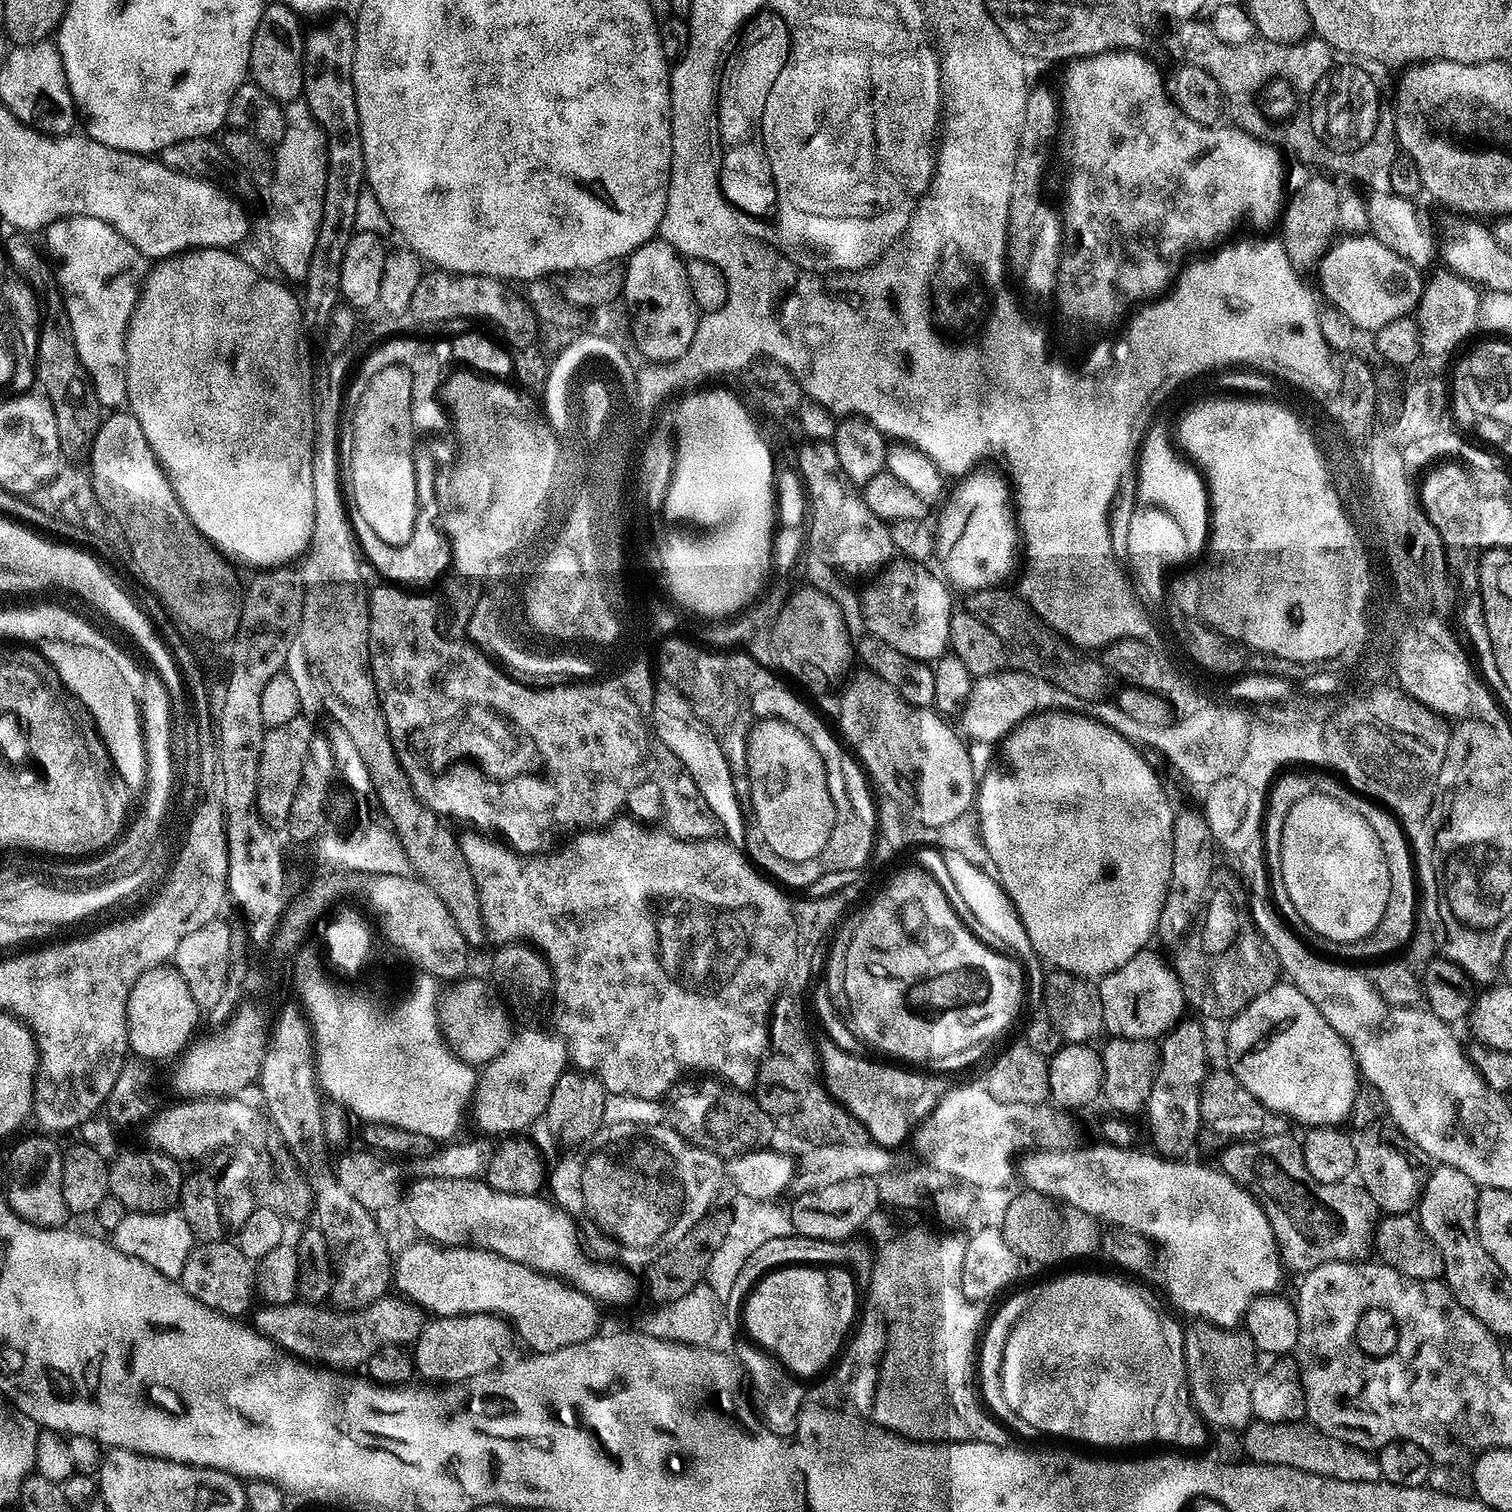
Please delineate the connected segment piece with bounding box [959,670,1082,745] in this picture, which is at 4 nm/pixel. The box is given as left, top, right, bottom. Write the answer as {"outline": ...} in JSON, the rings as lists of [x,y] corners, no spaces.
{"outline":[[[1005,670],[995,672],[994,675],[973,679],[972,690],[961,713],[960,719],[962,720],[959,727],[969,741],[995,745],[997,742],[1003,741],[1004,737],[1010,735],[1012,729],[1017,728],[1031,716],[1038,716],[1041,712],[1076,710],[1081,707],[1081,704],[1082,702],[1078,698],[1074,698],[1074,694],[1066,694],[1066,690],[1062,690],[1042,678],[1031,676],[1025,672]]]}

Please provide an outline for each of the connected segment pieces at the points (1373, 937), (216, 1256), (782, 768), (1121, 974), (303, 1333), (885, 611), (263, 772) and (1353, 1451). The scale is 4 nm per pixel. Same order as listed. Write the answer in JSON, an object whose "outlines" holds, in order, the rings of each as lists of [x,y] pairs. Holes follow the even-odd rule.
{"outlines":[[[[1347,786],[1341,787],[1341,789],[1341,792],[1338,792],[1338,799],[1346,806],[1350,806],[1350,810],[1354,810],[1354,814],[1362,814],[1362,818],[1366,818],[1370,830],[1374,830],[1374,834],[1378,838],[1378,846],[1382,846],[1382,854],[1386,854],[1390,870],[1390,902],[1386,902],[1386,914],[1382,914],[1382,922],[1369,936],[1353,944],[1320,940],[1318,946],[1321,949],[1319,948],[1319,951],[1340,962],[1360,962],[1356,960],[1380,962],[1385,958],[1392,958],[1400,954],[1396,952],[1402,951],[1411,942],[1412,935],[1416,932],[1418,872],[1416,876],[1416,868],[1412,865],[1412,848],[1408,845],[1407,834],[1404,833],[1405,825],[1387,808],[1373,802],[1369,797],[1361,796],[1360,793],[1353,792]]],[[[227,1239],[215,1240],[209,1244],[200,1242],[186,1258],[186,1266],[182,1270],[178,1283],[184,1287],[198,1302],[202,1302],[215,1312],[233,1318],[243,1317],[248,1307],[253,1307],[252,1299],[257,1299],[256,1270],[253,1261],[236,1248],[235,1243]],[[252,1304],[252,1305],[251,1305]]],[[[763,719],[762,721],[753,723],[752,730],[748,734],[748,773],[750,774],[750,786],[752,787],[754,818],[758,822],[758,826],[762,826],[762,834],[768,844],[768,848],[774,850],[774,854],[778,854],[782,858],[793,860],[799,864],[815,860],[819,856],[820,851],[826,846],[826,842],[830,838],[830,830],[834,830],[837,808],[832,801],[832,792],[826,786],[826,770],[823,768],[822,758],[818,756],[818,752],[810,744],[810,739],[807,738],[806,734],[800,733],[797,728],[782,719]]],[[[1152,951],[1134,954],[1126,966],[1118,966],[1118,970],[1099,977],[1103,1031],[1109,1037],[1155,1041],[1171,1031],[1185,1015],[1184,987],[1176,977],[1175,967],[1168,965],[1167,968],[1163,958]]],[[[385,1294],[382,1299],[375,1300],[364,1308],[337,1310],[335,1307],[332,1307],[333,1309],[328,1307],[307,1302],[260,1306],[260,1309],[258,1309],[259,1307],[255,1309],[257,1312],[254,1327],[257,1332],[267,1336],[277,1348],[283,1348],[289,1356],[295,1356],[297,1360],[305,1361],[313,1366],[323,1366],[329,1370],[356,1370],[352,1368],[358,1367],[359,1364],[360,1367],[367,1365],[368,1359],[385,1344],[415,1345],[426,1323],[424,1309],[392,1294]]],[[[893,559],[869,583],[873,584],[865,592],[863,590],[862,603],[865,626],[871,635],[894,646],[894,650],[902,650],[902,654],[910,658],[935,662],[949,651],[950,618],[954,605],[949,585],[930,569],[928,564]]],[[[301,714],[290,718],[290,722],[269,728],[264,733],[264,741],[260,747],[256,800],[261,816],[272,826],[287,825],[290,806],[294,803],[294,794],[298,794],[298,782],[302,782],[302,766],[306,766],[311,753],[308,751],[314,748],[312,724],[306,716]]],[[[1253,1419],[1243,1429],[1242,1439],[1244,1455],[1253,1464],[1277,1464],[1290,1466],[1294,1470],[1302,1470],[1310,1474],[1318,1474],[1326,1478],[1334,1478],[1338,1482],[1377,1482],[1381,1479],[1379,1459],[1371,1451],[1355,1448],[1346,1442],[1338,1442],[1338,1438],[1330,1438],[1330,1434],[1322,1434],[1318,1429],[1294,1424],[1267,1424],[1265,1420]]]]}

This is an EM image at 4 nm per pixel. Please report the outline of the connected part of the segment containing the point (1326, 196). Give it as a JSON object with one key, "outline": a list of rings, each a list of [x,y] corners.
{"outline":[[[1327,175],[1312,176],[1296,193],[1287,197],[1284,208],[1284,249],[1297,270],[1319,265],[1338,232],[1338,204],[1341,189]]]}

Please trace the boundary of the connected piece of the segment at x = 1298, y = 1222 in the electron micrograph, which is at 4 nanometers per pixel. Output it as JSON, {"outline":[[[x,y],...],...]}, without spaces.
{"outline":[[[1289,1134],[1267,1135],[1260,1136],[1257,1140],[1244,1140],[1241,1144],[1232,1144],[1229,1148],[1222,1149],[1218,1167],[1236,1184],[1248,1189],[1260,1203],[1260,1208],[1274,1230],[1285,1269],[1292,1271],[1293,1268],[1297,1274],[1303,1274],[1335,1260],[1363,1261],[1367,1257],[1364,1255],[1373,1251],[1376,1238],[1378,1209],[1374,1198],[1370,1198],[1368,1191],[1356,1182],[1318,1182],[1312,1177],[1310,1170],[1306,1170],[1304,1150],[1297,1137],[1295,1140],[1294,1137],[1288,1136]]]}

